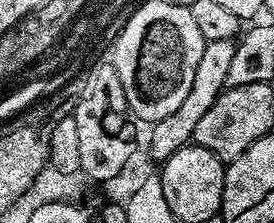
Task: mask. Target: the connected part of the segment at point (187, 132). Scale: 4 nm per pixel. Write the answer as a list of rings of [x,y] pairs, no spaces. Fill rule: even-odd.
[[[211,40],[206,43],[203,58],[199,58],[199,66],[195,69],[195,79],[191,82],[191,90],[187,90],[187,98],[183,98],[181,105],[175,109],[175,114],[167,114],[167,118],[156,121],[149,132],[147,151],[154,161],[163,162],[175,154],[175,150],[185,147],[193,138],[195,126],[199,118],[211,110],[215,98],[219,98],[225,91],[227,73],[231,62],[235,59],[236,43],[233,40]]]

